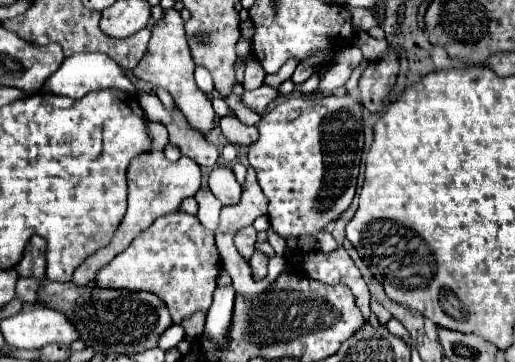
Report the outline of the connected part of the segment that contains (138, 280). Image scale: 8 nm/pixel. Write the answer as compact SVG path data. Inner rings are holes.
M178 210L158 218L124 252L100 268L94 278L94 286L130 292L152 292L166 302L172 322L182 324L182 320L190 318L192 314L206 312L210 308L218 274L220 256L212 230L206 230L194 214Z

